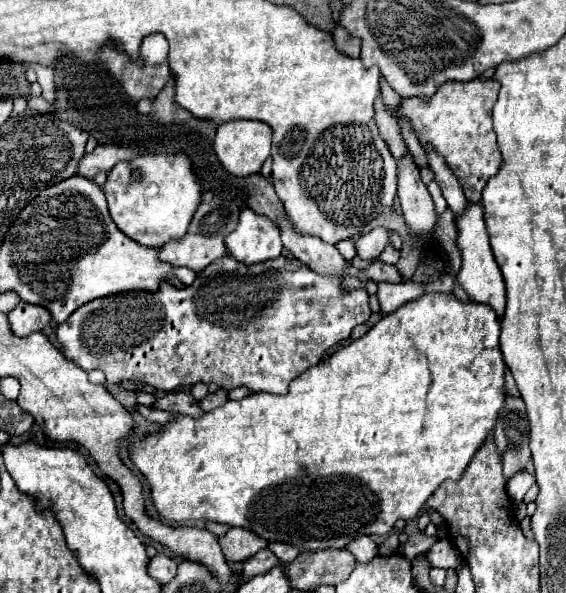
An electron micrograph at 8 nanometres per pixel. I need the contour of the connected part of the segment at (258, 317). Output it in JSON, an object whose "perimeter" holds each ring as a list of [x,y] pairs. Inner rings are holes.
{"perimeter":[[[222,256],[220,260],[216,260],[214,264],[210,264],[208,268],[204,268],[194,284],[186,286],[186,288],[174,288],[168,280],[164,280],[164,284],[160,284],[160,292],[118,292],[116,296],[104,296],[100,300],[92,300],[88,304],[84,304],[84,308],[78,308],[64,324],[56,326],[56,336],[58,342],[64,346],[64,356],[68,360],[72,360],[76,366],[80,366],[82,370],[90,372],[90,370],[102,370],[106,374],[108,382],[122,382],[122,380],[142,380],[158,390],[164,392],[172,392],[180,386],[194,386],[196,382],[214,382],[218,388],[222,390],[232,390],[238,386],[248,388],[250,392],[270,392],[270,394],[284,394],[288,392],[288,384],[302,372],[306,372],[308,368],[316,366],[320,362],[320,358],[336,344],[344,342],[350,338],[350,332],[354,326],[364,324],[370,318],[370,306],[368,306],[368,294],[366,290],[354,290],[354,292],[344,292],[340,286],[338,278],[330,278],[330,276],[320,276],[316,272],[312,272],[308,266],[302,266],[298,260],[288,260],[286,256],[278,256],[274,260],[262,262],[262,264],[252,264],[246,266],[238,260],[234,260],[232,256]]]}

